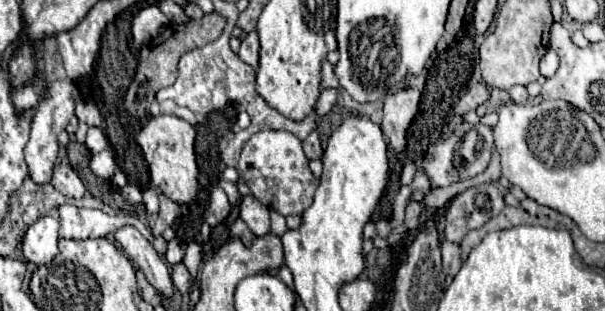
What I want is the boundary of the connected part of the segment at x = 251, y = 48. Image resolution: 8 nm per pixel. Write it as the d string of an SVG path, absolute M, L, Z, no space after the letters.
M251 31L251 33L247 35L247 39L241 43L239 57L241 57L243 63L251 65L253 69L257 67L257 61L259 61L259 37L255 35L255 31Z

